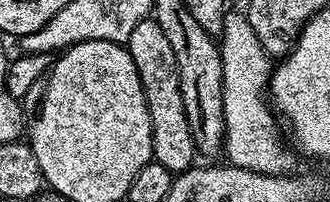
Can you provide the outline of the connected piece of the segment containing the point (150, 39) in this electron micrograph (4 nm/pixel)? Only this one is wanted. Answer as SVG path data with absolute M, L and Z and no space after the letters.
M148 16L135 25L127 49L131 60L135 60L135 68L143 84L143 96L147 100L147 112L151 116L153 161L174 172L190 169L198 157L197 145L193 139L191 124L187 120L187 112L183 108L183 92L175 64L175 51L171 49L167 35L163 28L159 28L156 18Z

